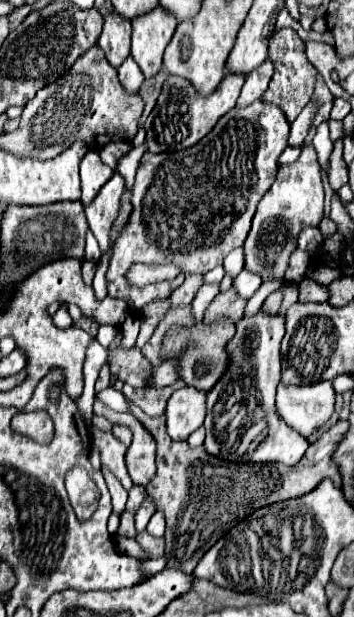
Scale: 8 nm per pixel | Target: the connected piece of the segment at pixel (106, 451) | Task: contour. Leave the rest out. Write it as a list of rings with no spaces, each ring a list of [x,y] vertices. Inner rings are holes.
[[[93,430],[93,444],[101,450],[101,462],[107,466],[123,484],[125,490],[133,486],[127,466],[125,466],[125,452],[127,448],[113,436],[113,432],[103,432],[103,430]]]

